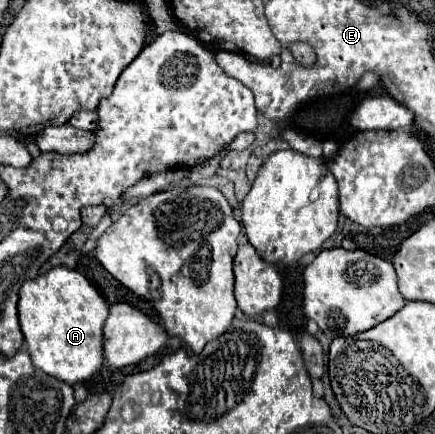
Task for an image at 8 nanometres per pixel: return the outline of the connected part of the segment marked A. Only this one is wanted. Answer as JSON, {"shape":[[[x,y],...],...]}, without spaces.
{"shape":[[[55,266],[47,274],[41,274],[35,280],[27,280],[19,290],[19,322],[33,366],[71,386],[89,380],[101,370],[105,362],[103,324],[107,320],[107,314],[109,306],[105,298],[91,286],[91,282],[83,274],[63,266]]]}

